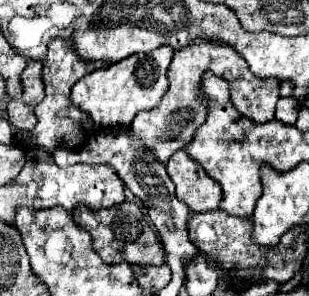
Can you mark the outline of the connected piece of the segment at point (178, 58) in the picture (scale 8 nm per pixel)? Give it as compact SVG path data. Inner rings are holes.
M195 41L193 45L179 49L173 55L173 61L167 71L169 89L167 89L163 101L159 103L159 107L155 107L151 111L137 113L137 117L133 119L133 123L129 127L131 139L139 141L147 151L155 153L157 161L161 165L167 165L169 157L175 151L187 147L187 143L193 141L193 135L199 129L199 125L207 119L207 95L203 93L203 87L201 87L203 73L207 73L207 71L227 79L227 83L231 87L233 105L241 115L257 121L257 123L271 121L275 115L275 103L279 99L279 81L277 79L255 77L247 69L247 63L243 61L243 57L239 57L225 43L217 45L211 41Z

